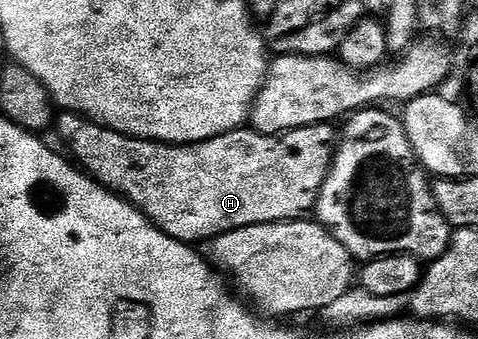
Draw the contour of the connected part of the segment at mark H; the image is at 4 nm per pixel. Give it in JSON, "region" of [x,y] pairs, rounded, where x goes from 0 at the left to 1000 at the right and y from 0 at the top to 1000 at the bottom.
{"region":[[[132,330],[119,354],[121,378],[126,407],[140,422],[138,445],[190,528],[280,602],[347,696],[402,726],[414,723],[414,708],[439,714],[452,696],[513,667],[586,661],[590,649],[630,649],[657,628],[705,425],[705,389],[690,363],[638,372],[588,401],[556,401],[510,372],[418,425],[285,413],[195,366],[155,330]]]}

